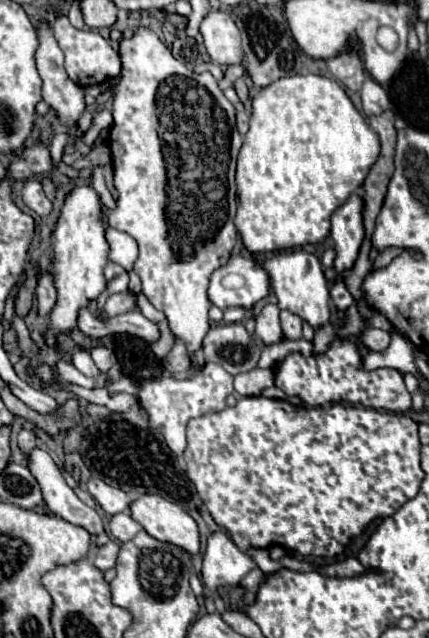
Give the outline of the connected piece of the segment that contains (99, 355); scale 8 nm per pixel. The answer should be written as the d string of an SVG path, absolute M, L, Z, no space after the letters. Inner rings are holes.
M106 345L92 347L92 349L90 349L90 353L92 353L92 359L94 359L94 363L98 365L98 369L100 369L100 371L104 371L104 373L106 373L106 371L114 365L114 361L116 361L114 351L112 351L110 347L106 347Z

